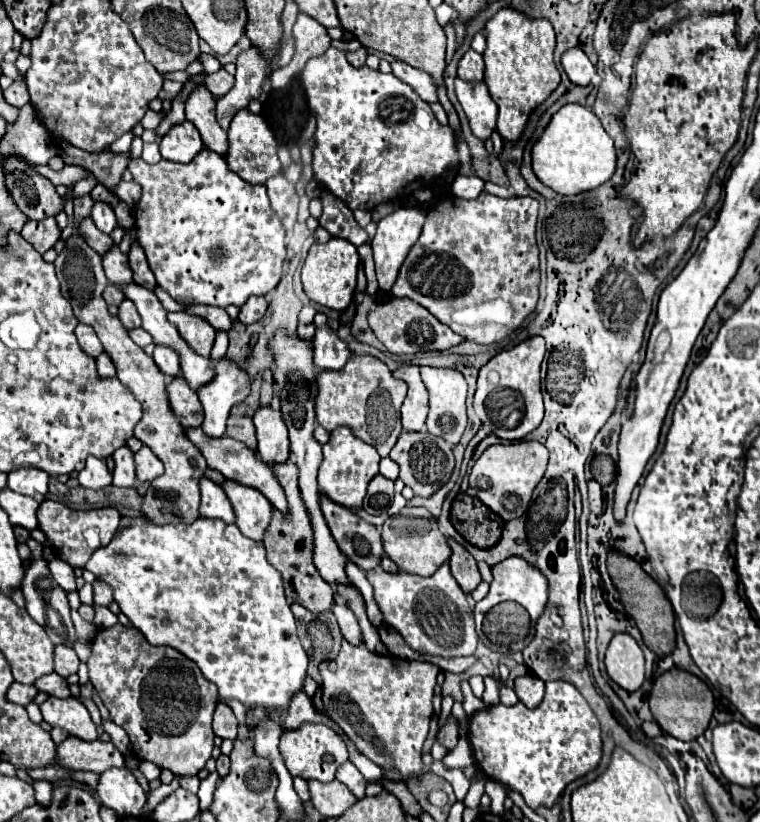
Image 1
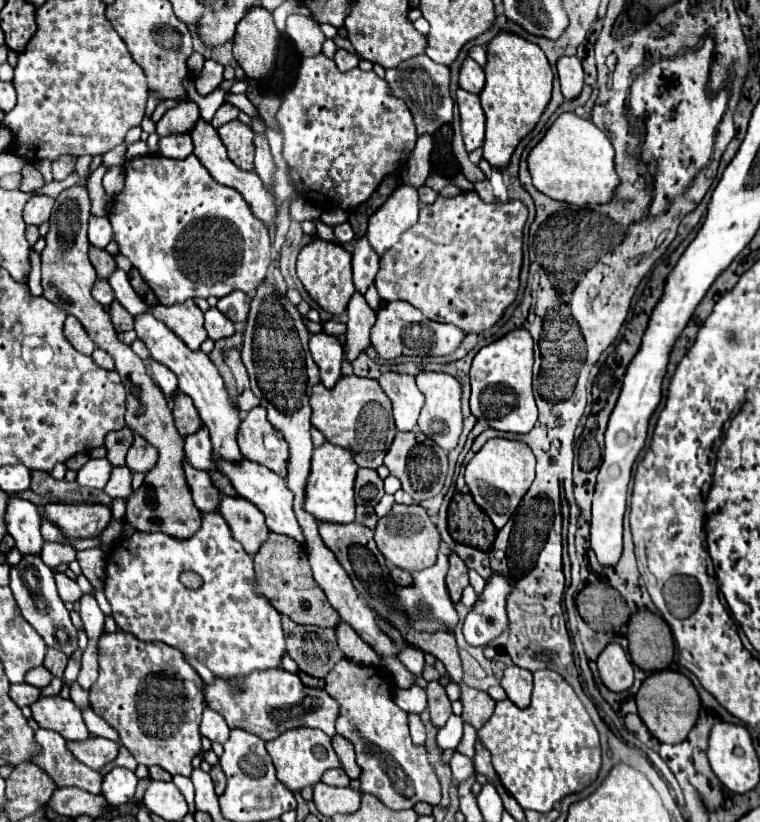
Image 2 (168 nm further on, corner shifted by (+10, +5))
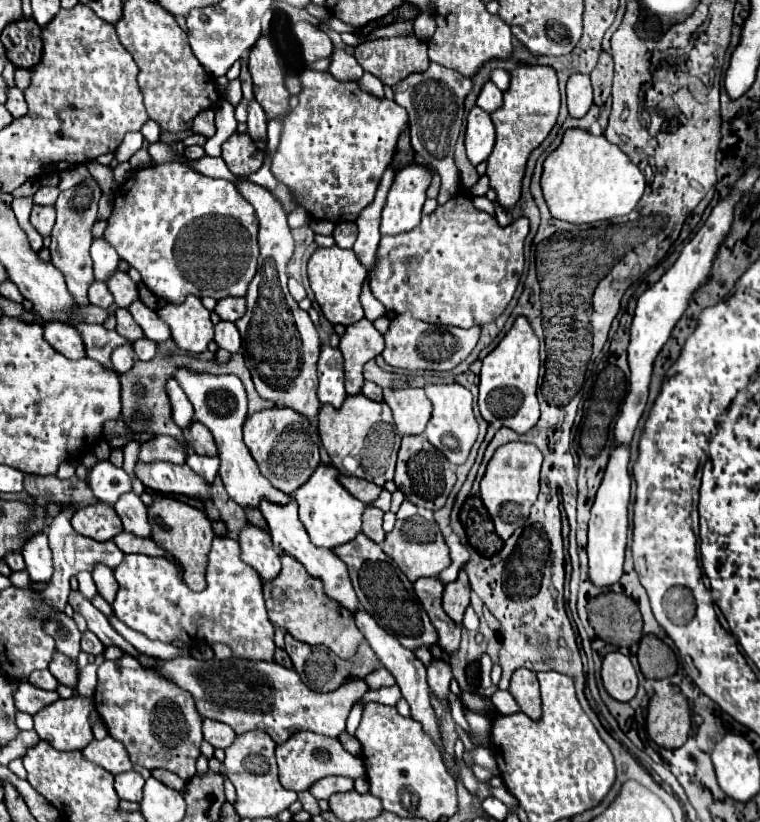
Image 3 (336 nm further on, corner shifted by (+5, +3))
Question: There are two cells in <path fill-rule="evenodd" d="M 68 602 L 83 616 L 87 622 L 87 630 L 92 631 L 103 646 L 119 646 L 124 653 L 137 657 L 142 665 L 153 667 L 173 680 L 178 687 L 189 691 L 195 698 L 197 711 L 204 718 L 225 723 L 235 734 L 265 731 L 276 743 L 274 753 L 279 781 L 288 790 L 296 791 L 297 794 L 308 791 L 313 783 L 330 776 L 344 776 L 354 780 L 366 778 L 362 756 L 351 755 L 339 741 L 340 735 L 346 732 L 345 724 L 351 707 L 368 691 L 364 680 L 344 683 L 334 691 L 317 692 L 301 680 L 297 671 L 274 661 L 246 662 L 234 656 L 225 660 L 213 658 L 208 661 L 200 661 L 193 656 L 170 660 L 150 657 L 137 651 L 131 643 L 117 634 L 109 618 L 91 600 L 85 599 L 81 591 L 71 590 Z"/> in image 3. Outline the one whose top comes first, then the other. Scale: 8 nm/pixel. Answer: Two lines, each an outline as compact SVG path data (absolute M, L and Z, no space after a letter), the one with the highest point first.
M71 590L68 602L83 616L87 622L87 630L92 631L103 646L117 645L124 653L137 657L142 665L153 667L159 673L166 675L178 687L193 695L197 711L201 712L201 716L225 723L235 731L235 734L265 731L276 745L285 743L299 731L313 731L326 737L339 738L346 732L345 724L351 707L368 691L368 686L361 679L344 683L334 691L313 691L304 680L301 680L297 671L287 669L274 661L246 662L234 656L225 660L213 658L208 661L200 661L193 656L170 660L150 657L137 651L131 643L117 634L109 618L97 609L91 600L85 599L81 591Z
M299 731L289 737L285 743L276 745L274 751L278 766L280 783L288 790L308 791L313 783L330 776L344 776L345 778L366 778L362 756L353 756L341 745L339 738L326 737L313 731Z

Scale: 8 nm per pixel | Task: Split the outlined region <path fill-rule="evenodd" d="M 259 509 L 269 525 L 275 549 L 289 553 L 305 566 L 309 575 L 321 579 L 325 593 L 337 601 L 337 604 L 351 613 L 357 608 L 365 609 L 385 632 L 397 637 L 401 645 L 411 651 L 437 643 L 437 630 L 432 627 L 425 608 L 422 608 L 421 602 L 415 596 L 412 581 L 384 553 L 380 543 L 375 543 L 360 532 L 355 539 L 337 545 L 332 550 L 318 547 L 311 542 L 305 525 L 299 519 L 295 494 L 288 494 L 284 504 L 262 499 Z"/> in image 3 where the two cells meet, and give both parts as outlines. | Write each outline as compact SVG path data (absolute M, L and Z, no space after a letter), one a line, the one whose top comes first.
M288 494L287 502L284 504L273 503L272 500L262 499L259 504L259 509L263 517L265 517L264 519L267 521L267 525L269 525L268 528L275 549L280 552L285 551L285 553L289 553L289 555L295 557L297 561L300 561L300 563L305 566L309 575L321 579L325 593L327 593L331 599L337 601L337 604L341 605L341 607L345 607L345 609L351 613L356 611L357 608L360 608L345 563L333 553L333 550L315 545L311 542L309 535L306 534L305 525L303 525L301 519L299 519L295 494Z
M360 532L355 539L337 545L332 550L347 566L360 608L365 609L385 632L397 637L401 645L411 651L437 643L437 630L432 627L425 608L422 608L421 602L415 596L412 581L384 553L380 543L375 543Z

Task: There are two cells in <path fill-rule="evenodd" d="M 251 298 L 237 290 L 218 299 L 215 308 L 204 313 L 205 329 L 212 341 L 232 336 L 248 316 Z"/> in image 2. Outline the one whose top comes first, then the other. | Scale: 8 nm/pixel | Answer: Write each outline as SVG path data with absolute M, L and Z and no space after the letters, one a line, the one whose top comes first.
M237 290L218 299L215 308L228 317L236 326L240 326L248 316L250 304L251 298L243 291Z
M216 308L208 309L204 313L204 318L208 338L215 342L232 336L238 329L235 323L230 321L228 317L224 316Z

